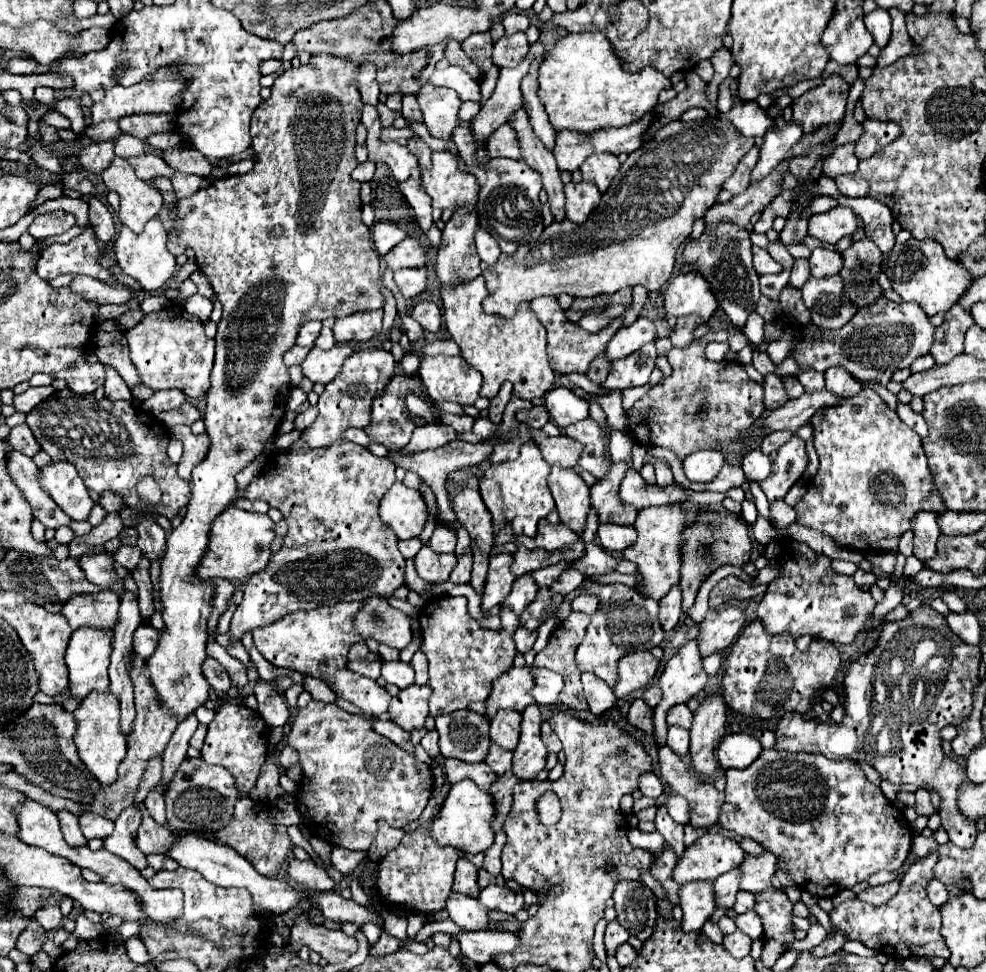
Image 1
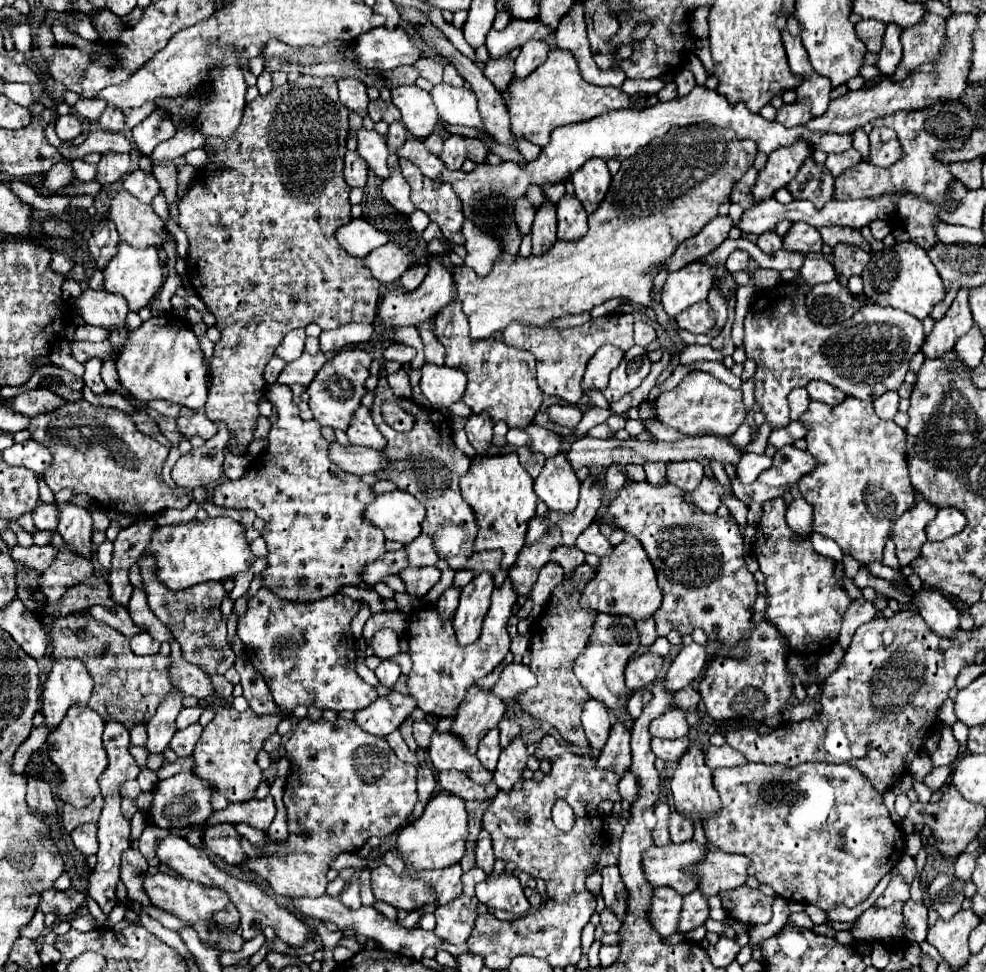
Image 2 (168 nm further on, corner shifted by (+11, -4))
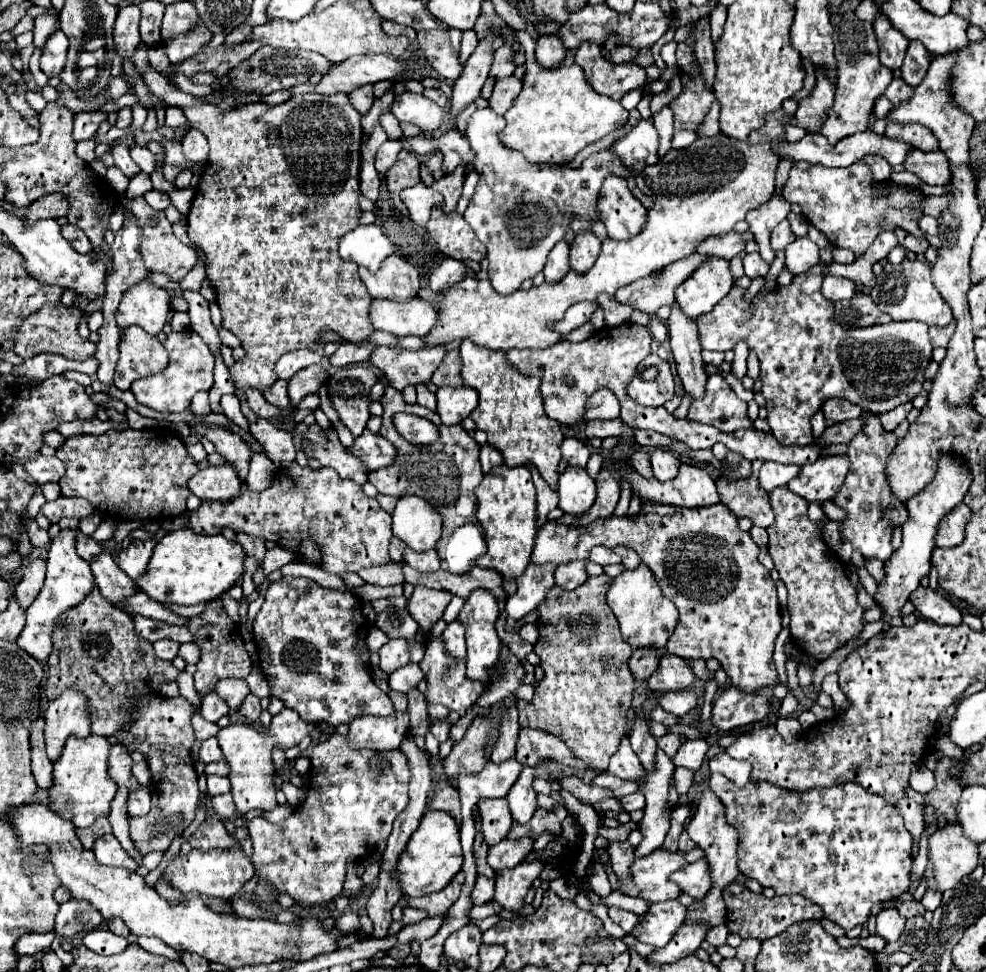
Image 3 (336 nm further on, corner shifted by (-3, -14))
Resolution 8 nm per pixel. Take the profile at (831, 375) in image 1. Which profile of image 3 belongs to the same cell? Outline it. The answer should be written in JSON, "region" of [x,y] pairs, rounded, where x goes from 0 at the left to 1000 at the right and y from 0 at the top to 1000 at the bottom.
{"region":[[[840,409],[834,416],[834,424],[838,430],[846,432],[846,434],[856,434],[856,432],[864,432],[864,430],[872,430],[874,428],[874,420],[866,418],[860,412],[852,412],[852,409]]]}

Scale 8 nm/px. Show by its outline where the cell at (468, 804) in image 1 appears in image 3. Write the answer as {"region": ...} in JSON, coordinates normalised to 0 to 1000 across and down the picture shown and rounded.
{"region":[[[434,833],[428,840],[424,854],[416,860],[412,877],[404,885],[404,905],[408,918],[414,922],[428,922],[448,916],[469,895],[469,872],[465,846],[456,837]]]}

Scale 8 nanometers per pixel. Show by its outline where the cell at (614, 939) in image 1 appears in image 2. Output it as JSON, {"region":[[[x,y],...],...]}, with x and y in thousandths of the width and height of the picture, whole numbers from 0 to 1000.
{"region":[[[613,934],[613,936],[609,938],[609,951],[611,951],[613,959],[627,959],[627,955],[629,955],[631,949],[625,944],[625,940],[623,940],[621,936]]]}

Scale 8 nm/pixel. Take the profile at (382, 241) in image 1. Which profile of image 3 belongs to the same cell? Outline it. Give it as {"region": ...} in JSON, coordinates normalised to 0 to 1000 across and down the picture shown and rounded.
{"region":[[[381,230],[363,233],[345,245],[345,263],[371,274],[375,280],[381,280],[396,261],[400,261],[400,253]]]}

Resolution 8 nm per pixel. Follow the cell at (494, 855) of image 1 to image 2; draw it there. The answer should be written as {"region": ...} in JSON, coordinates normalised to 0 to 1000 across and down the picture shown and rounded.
{"region":[[[487,854],[485,864],[483,864],[483,889],[487,893],[491,893],[493,899],[497,899],[501,895],[501,874],[499,874],[499,864],[497,858],[493,854]]]}

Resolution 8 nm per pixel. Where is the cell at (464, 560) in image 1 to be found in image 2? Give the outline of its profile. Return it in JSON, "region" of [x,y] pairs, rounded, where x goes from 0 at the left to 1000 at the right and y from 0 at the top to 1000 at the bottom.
{"region":[[[454,605],[454,607],[446,613],[446,617],[444,617],[444,621],[442,621],[442,628],[446,630],[446,636],[448,636],[448,638],[454,640],[454,638],[460,634],[462,623],[465,623],[465,613],[467,613],[467,605]]]}

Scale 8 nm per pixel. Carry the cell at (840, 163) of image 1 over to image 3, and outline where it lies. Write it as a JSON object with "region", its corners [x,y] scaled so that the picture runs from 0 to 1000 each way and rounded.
{"region":[[[878,160],[878,163],[874,163],[880,171],[882,171],[882,175],[884,175],[884,181],[888,183],[888,185],[901,185],[901,181],[903,181],[903,177],[905,177],[905,173],[903,173],[903,169],[895,163],[895,160]]]}

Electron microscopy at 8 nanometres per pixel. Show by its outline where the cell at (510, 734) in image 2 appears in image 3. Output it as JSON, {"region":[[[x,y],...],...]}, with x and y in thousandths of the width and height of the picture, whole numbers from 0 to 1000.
{"region":[[[529,749],[525,755],[525,763],[523,763],[523,782],[529,784],[531,788],[544,788],[552,780],[572,784],[572,788],[580,788],[584,792],[596,790],[592,784],[584,782],[574,770],[574,765],[562,755],[540,751],[540,749]]]}

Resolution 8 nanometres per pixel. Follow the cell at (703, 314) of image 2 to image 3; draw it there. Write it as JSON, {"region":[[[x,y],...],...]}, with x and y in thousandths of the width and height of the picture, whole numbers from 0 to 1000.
{"region":[[[834,272],[826,274],[824,278],[805,284],[803,292],[799,294],[787,294],[779,298],[765,315],[765,321],[761,323],[761,313],[753,309],[755,298],[751,294],[744,294],[736,307],[724,315],[720,323],[712,323],[712,327],[706,329],[708,333],[708,346],[714,360],[742,360],[751,350],[759,350],[759,356],[769,364],[771,370],[771,389],[773,389],[773,405],[777,409],[779,420],[779,436],[789,455],[793,459],[817,459],[826,455],[822,430],[826,424],[832,422],[834,414],[840,409],[858,409],[864,416],[870,416],[874,422],[897,426],[901,422],[907,422],[909,418],[923,414],[935,403],[937,393],[937,381],[941,372],[945,370],[945,352],[941,344],[941,335],[937,331],[903,331],[895,335],[880,335],[870,340],[856,340],[842,327],[842,317],[846,317],[846,311],[834,305],[832,292],[834,292]]]}

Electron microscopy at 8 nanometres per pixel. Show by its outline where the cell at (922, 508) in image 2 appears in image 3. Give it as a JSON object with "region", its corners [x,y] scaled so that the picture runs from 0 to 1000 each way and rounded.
{"region":[[[957,469],[951,477],[951,486],[947,494],[929,510],[919,514],[919,523],[923,529],[923,535],[915,541],[915,562],[905,570],[905,574],[899,578],[899,595],[890,603],[890,615],[888,619],[897,626],[899,632],[911,634],[913,626],[921,617],[921,613],[931,605],[933,595],[941,593],[943,588],[943,570],[947,566],[947,551],[951,547],[953,535],[966,527],[972,519],[976,519],[978,508],[984,500],[984,486],[976,475],[968,469]]]}

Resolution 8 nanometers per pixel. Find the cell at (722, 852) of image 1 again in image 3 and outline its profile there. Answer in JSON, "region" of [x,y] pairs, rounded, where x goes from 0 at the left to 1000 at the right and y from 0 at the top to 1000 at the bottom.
{"region":[[[673,872],[663,874],[641,889],[641,905],[629,909],[629,918],[637,922],[649,922],[657,928],[673,928],[688,924],[692,916],[680,907],[680,899],[698,891],[696,877],[677,877]]]}

